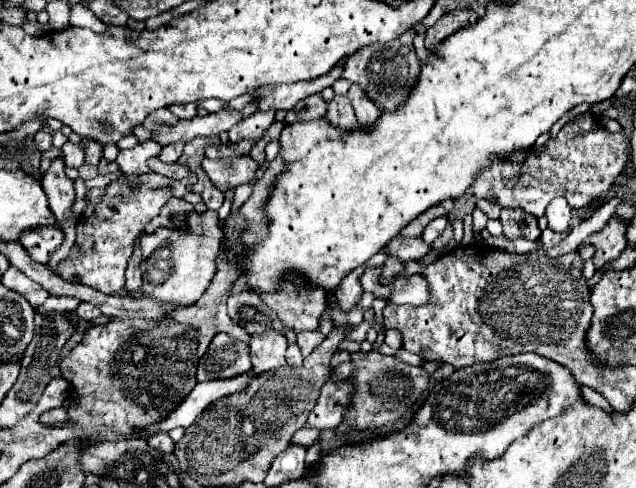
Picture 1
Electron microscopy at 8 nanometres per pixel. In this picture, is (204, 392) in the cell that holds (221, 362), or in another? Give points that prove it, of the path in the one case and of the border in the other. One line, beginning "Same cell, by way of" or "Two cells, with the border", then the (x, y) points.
Two cells, with the border (197, 383), (207, 382), (210, 380), (235, 378), (236, 376), (241, 376), (242, 374), (247, 374), (249, 371), (251, 371)

